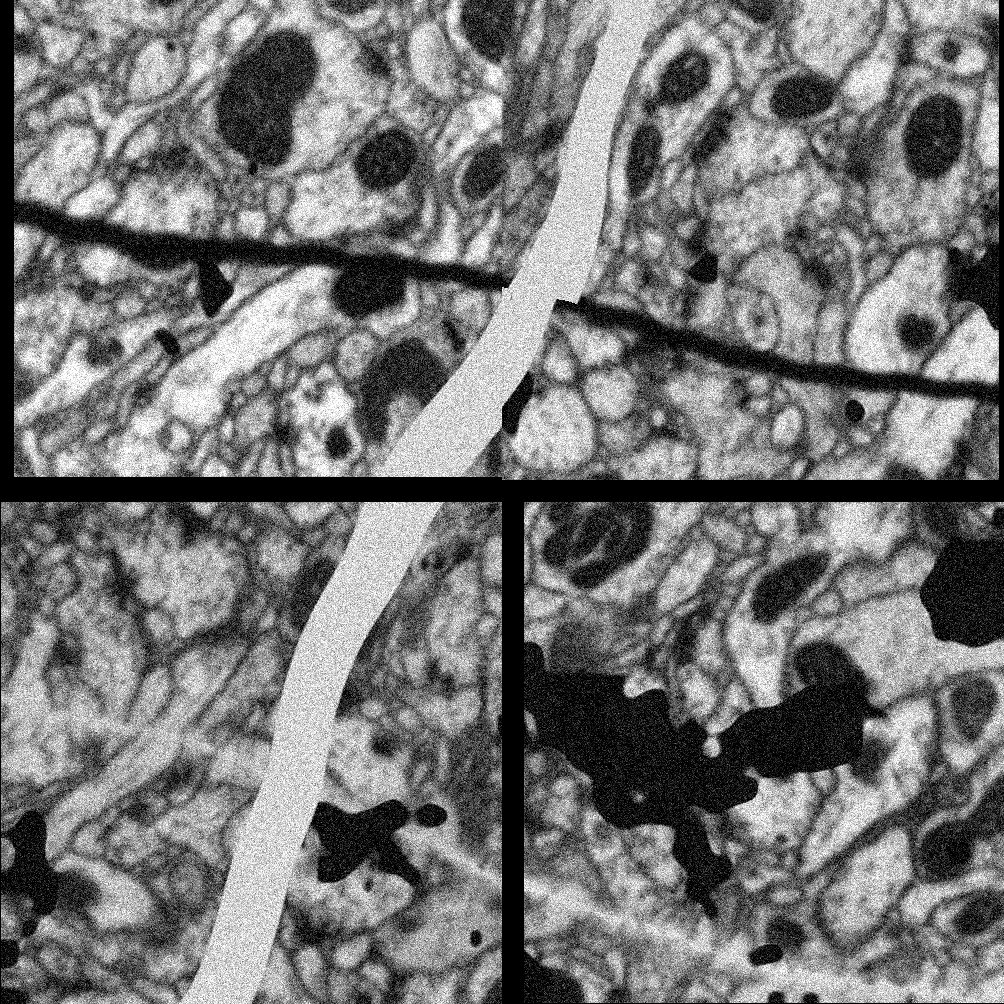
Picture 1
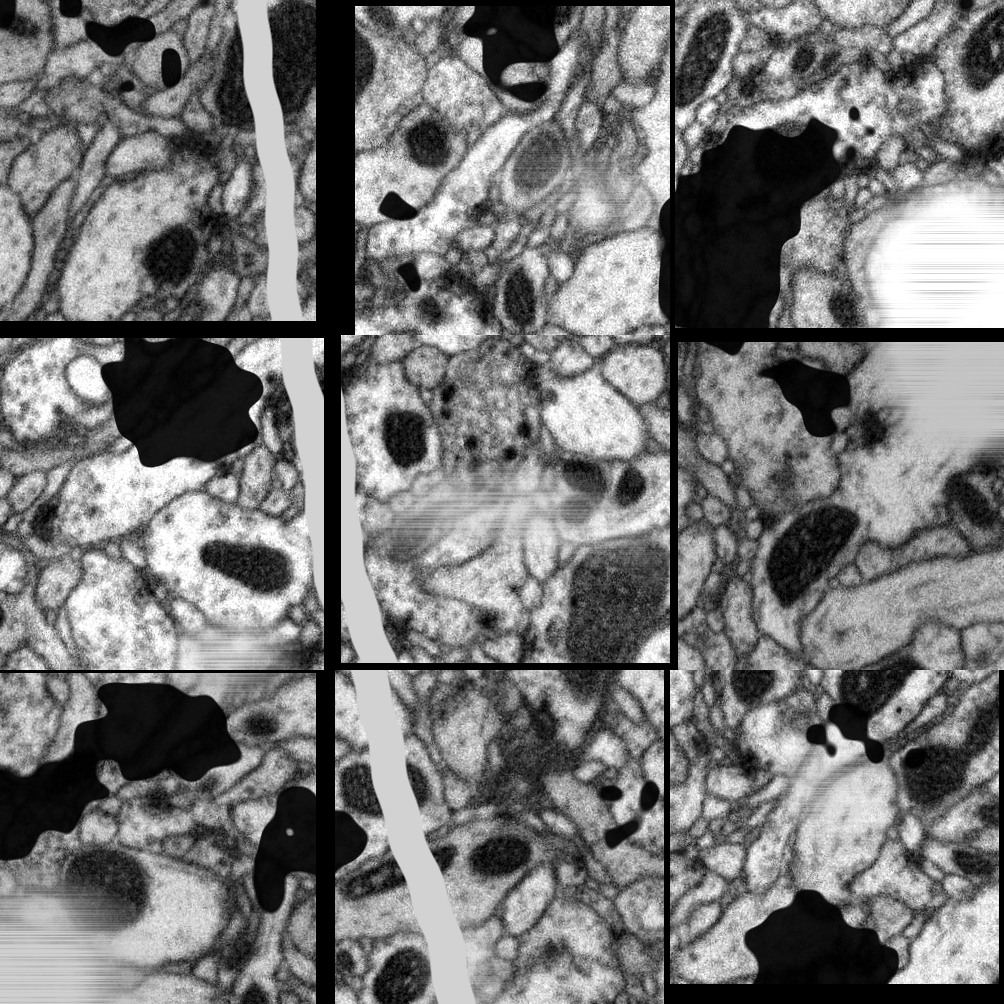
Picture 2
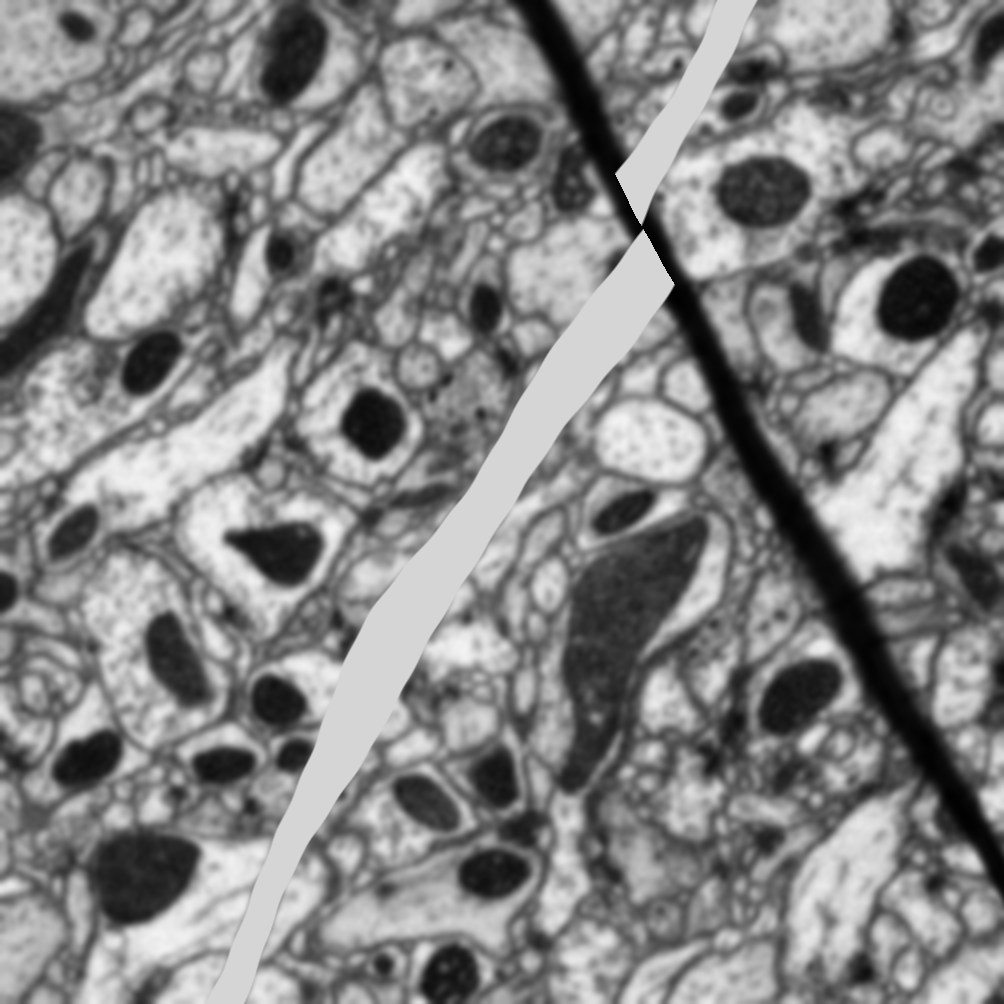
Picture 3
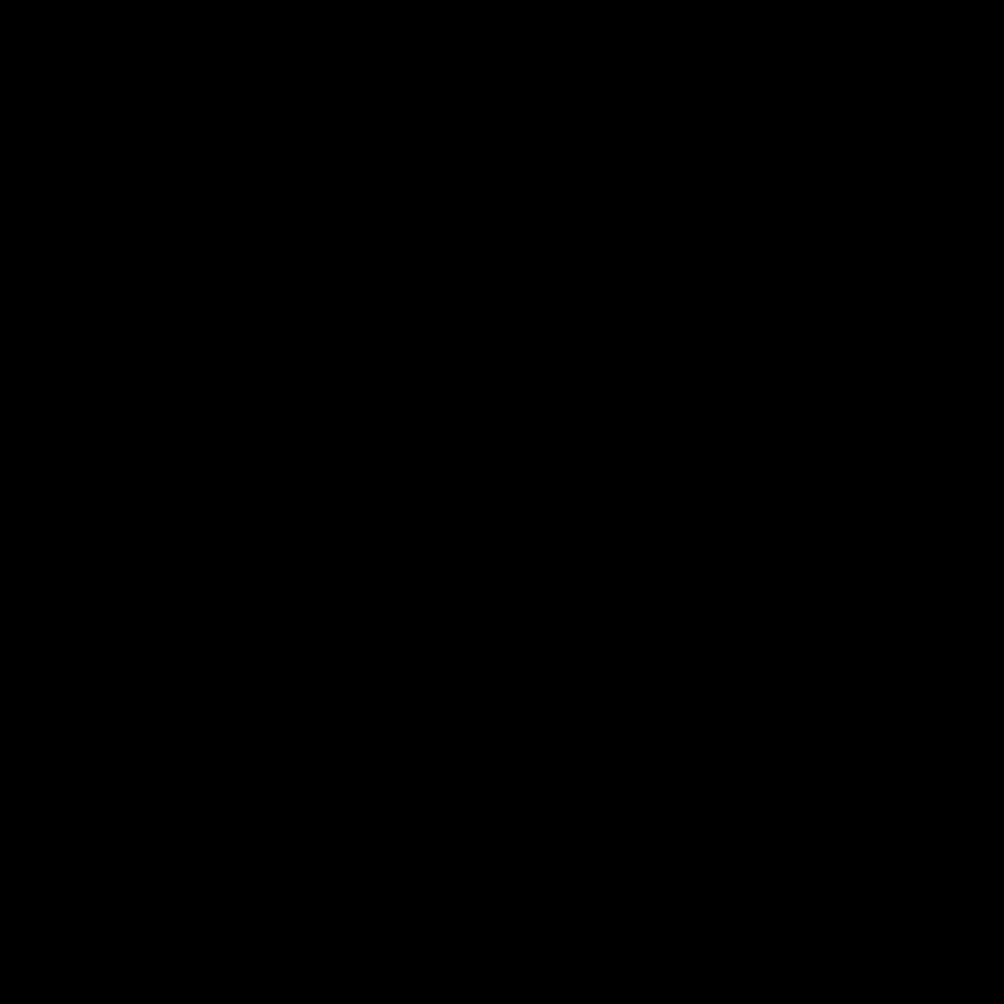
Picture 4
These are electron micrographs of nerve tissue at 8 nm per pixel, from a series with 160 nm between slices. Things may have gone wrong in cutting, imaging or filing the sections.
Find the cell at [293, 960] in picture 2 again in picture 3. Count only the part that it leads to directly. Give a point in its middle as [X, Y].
[391, 996]

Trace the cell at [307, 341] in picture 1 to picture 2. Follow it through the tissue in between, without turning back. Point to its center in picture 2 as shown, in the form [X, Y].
[394, 343]

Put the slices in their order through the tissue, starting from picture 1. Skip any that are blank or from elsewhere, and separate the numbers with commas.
1, 2, 3

